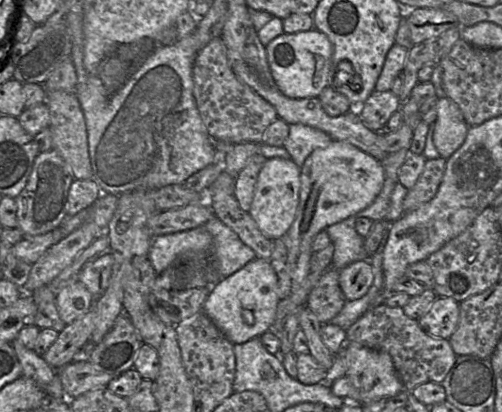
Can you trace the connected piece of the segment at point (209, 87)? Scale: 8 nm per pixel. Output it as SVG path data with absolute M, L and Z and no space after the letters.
M221 36L198 52L193 66L194 97L209 134L229 144L263 142L266 129L278 118L273 105L238 79L230 67L227 48Z

